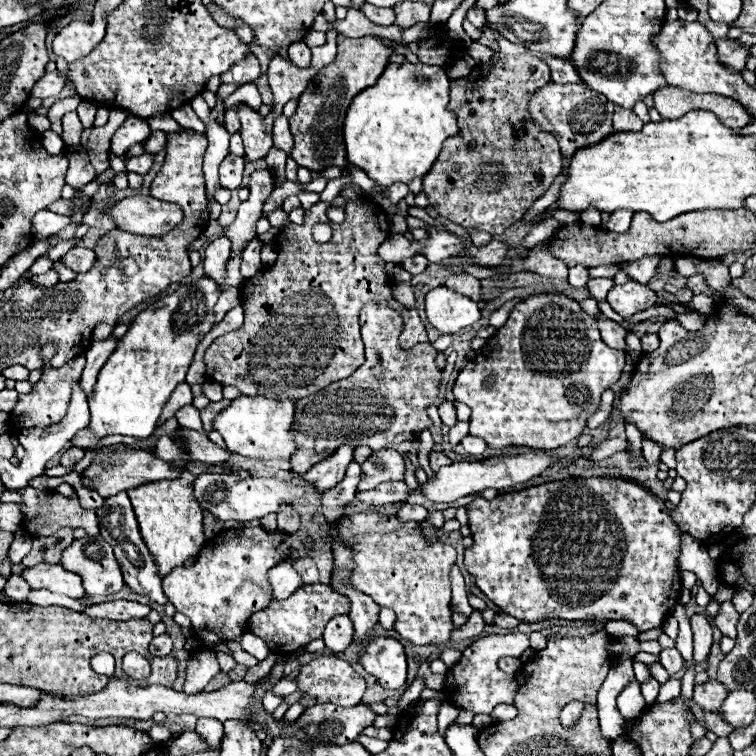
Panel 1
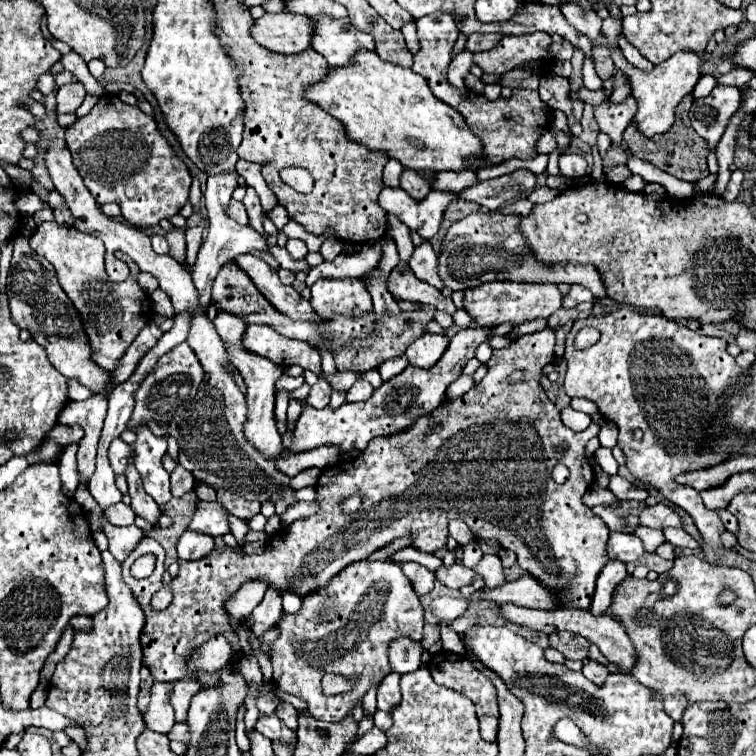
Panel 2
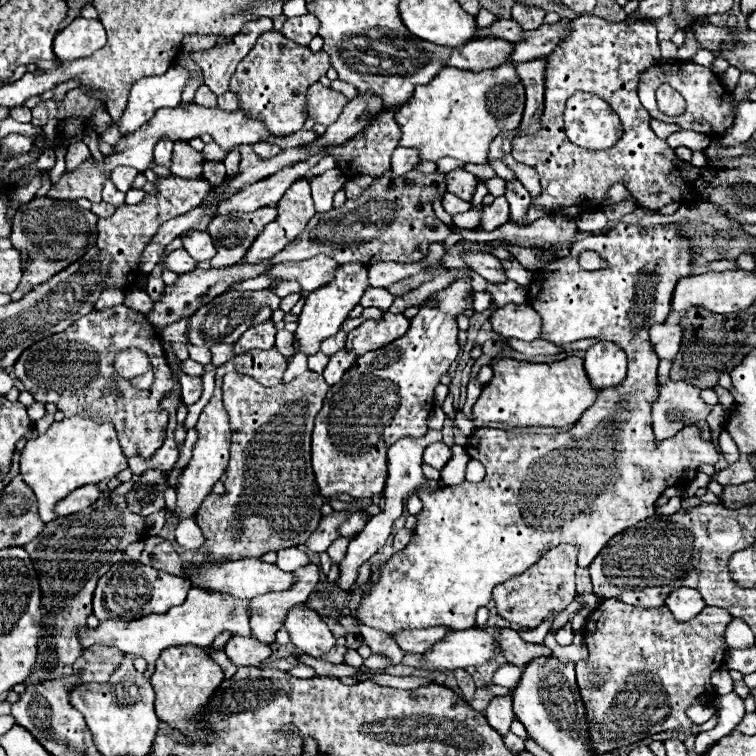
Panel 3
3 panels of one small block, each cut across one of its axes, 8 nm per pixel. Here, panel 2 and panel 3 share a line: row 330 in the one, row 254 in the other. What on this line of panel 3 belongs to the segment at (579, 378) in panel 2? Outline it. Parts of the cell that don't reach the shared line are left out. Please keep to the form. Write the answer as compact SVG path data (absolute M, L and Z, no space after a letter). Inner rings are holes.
M620 222L618 226L610 228L604 236L588 236L582 240L574 240L570 246L570 256L566 258L556 258L552 260L544 270L538 270L534 274L530 292L528 292L528 304L540 314L542 318L542 338L550 340L554 344L570 344L576 340L586 340L586 338L596 338L598 342L614 342L618 344L626 356L628 356L628 376L626 380L620 384L620 388L608 388L604 392L598 394L596 402L582 414L582 418L574 424L572 430L564 432L564 434L556 434L556 436L546 436L546 434L526 434L526 436L514 436L514 432L504 432L504 430L494 430L494 428L478 428L472 432L472 436L466 442L466 452L474 458L480 460L486 466L486 478L478 484L472 482L462 482L456 486L446 486L446 488L438 488L438 490L430 490L426 484L422 484L416 494L422 500L422 512L416 516L418 524L414 528L412 540L406 544L404 550L396 552L388 562L384 562L382 570L380 570L380 578L378 582L372 586L370 594L366 598L360 600L358 608L356 608L356 618L366 624L372 626L376 630L382 630L386 634L396 634L400 630L420 630L420 628L432 628L432 626L448 626L450 630L468 630L474 626L474 618L476 618L476 610L486 606L492 600L492 588L506 582L508 578L520 576L524 570L528 570L528 566L532 566L536 560L540 560L542 554L546 554L548 550L552 550L552 546L558 544L576 544L580 548L578 554L578 566L580 568L588 568L592 564L592 560L600 554L600 550L608 544L610 538L614 538L616 534L620 534L626 528L636 526L638 522L650 518L654 514L654 504L660 498L660 494L664 492L666 486L676 484L676 486L686 486L694 480L694 476L698 474L698 466L700 464L716 464L718 462L718 452L714 450L712 442L704 442L700 438L700 428L698 426L686 426L684 430L680 430L674 438L672 444L656 444L656 438L652 434L652 418L650 418L650 410L652 410L652 402L656 398L658 392L658 380L656 380L656 368L658 368L658 356L650 344L650 326L654 324L662 324L666 320L666 316L670 314L670 300L672 300L672 290L676 286L676 282L684 276L692 276L694 268L694 248L690 246L688 238L682 234L682 230L674 224L668 226L634 226L634 224L624 224ZM584 250L594 250L602 256L602 260L606 262L606 268L596 270L596 272L586 272L580 270L578 266L578 254ZM644 472L652 472L652 480L644 480Z

